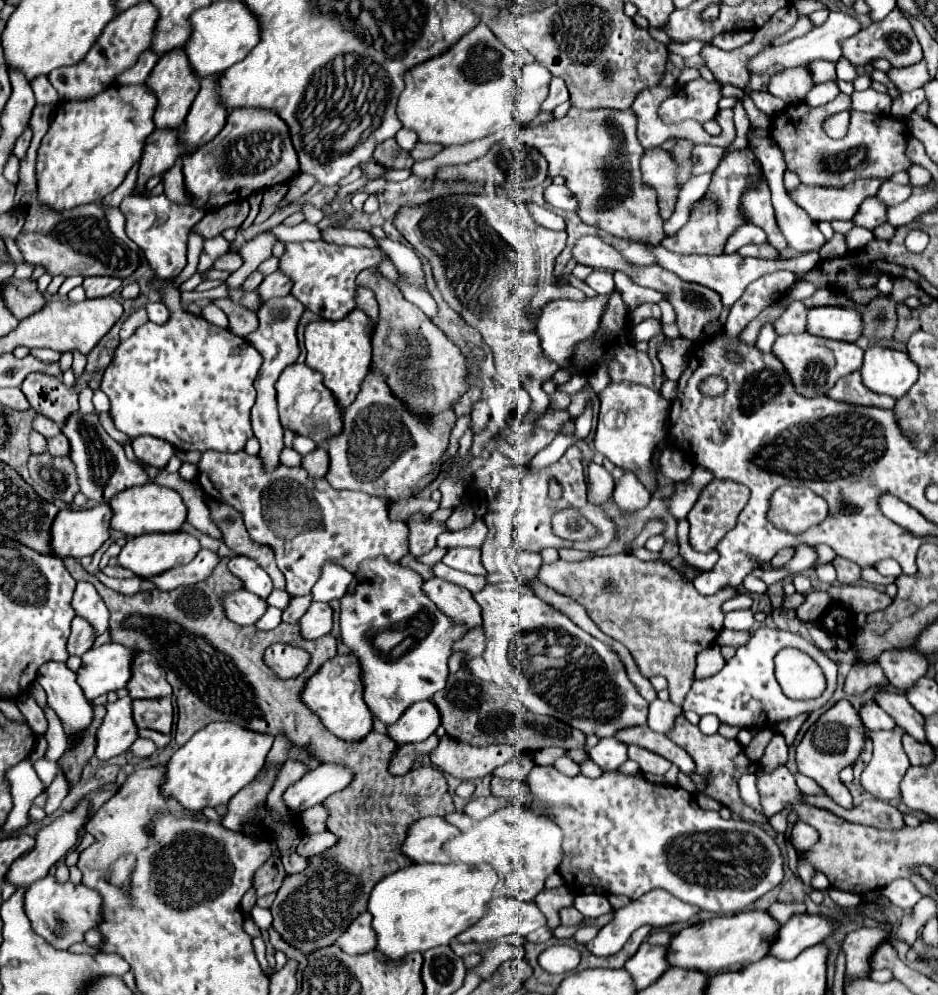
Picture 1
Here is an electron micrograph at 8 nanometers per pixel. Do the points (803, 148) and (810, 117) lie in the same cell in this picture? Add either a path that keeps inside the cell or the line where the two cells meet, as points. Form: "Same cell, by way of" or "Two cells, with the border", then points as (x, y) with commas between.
Same cell, by way of (802, 146)

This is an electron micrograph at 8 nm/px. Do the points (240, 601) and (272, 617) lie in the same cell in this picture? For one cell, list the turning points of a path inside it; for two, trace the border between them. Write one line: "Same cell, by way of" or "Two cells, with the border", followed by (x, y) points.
Two cells, with the border (255, 625), (265, 615), (265, 612), (267, 611), (269, 604)

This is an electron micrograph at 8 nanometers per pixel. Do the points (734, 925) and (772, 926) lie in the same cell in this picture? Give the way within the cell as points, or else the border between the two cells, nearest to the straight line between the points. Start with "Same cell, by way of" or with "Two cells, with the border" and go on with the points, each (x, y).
Same cell, by way of (750, 919)

